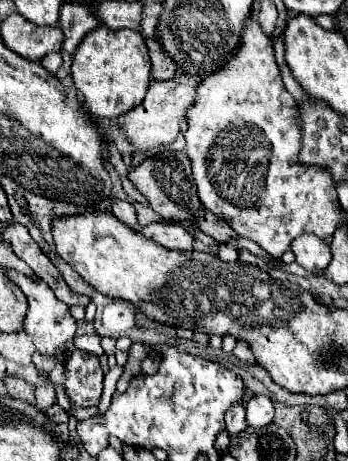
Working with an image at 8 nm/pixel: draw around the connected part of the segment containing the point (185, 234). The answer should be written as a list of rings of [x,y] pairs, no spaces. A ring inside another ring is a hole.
[[[149,223],[141,229],[141,233],[147,239],[157,241],[163,247],[179,249],[179,251],[191,251],[193,249],[193,237],[189,231],[185,231],[177,223]]]

